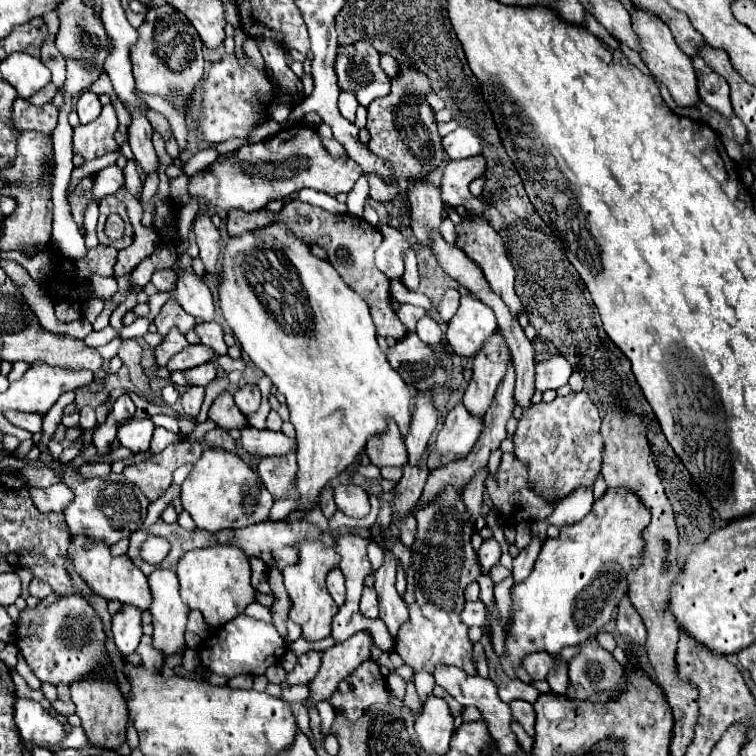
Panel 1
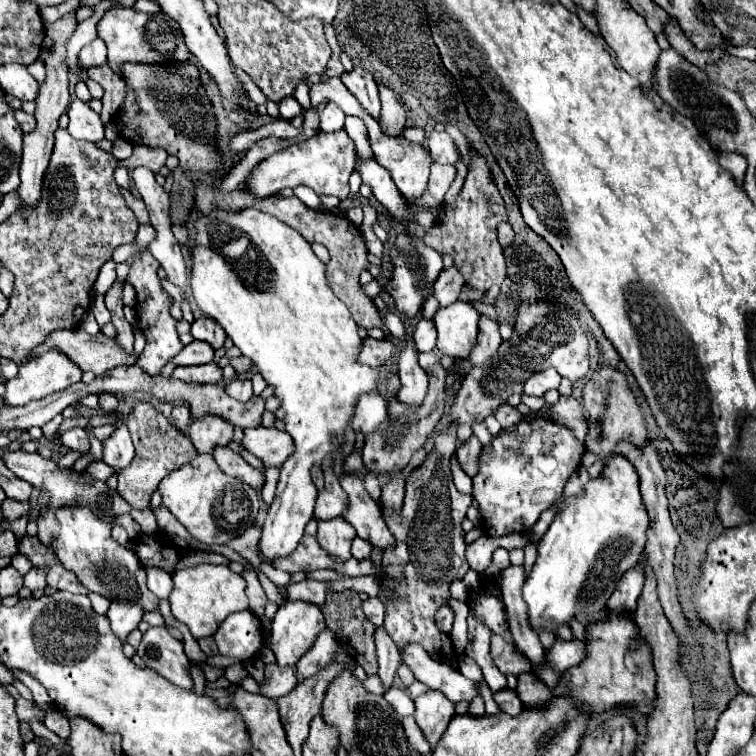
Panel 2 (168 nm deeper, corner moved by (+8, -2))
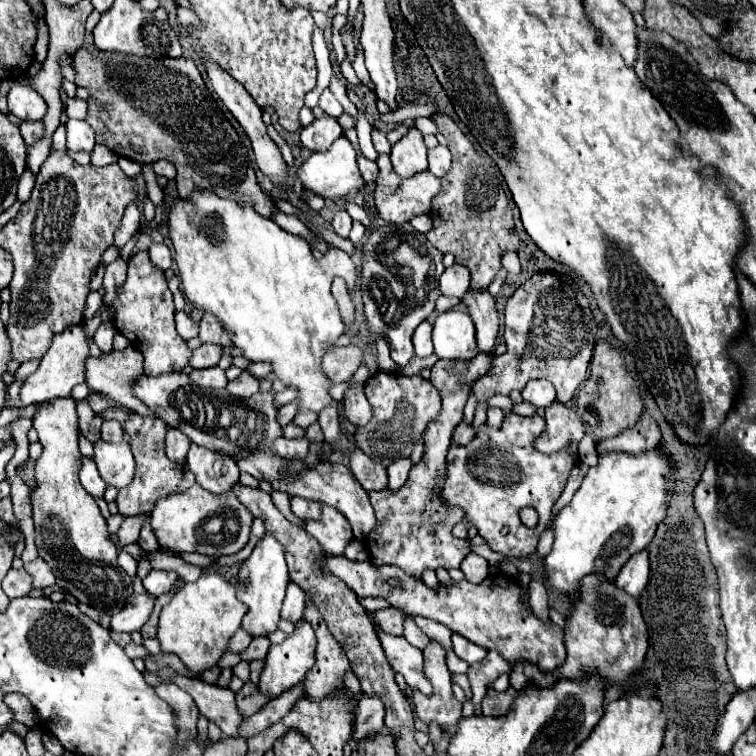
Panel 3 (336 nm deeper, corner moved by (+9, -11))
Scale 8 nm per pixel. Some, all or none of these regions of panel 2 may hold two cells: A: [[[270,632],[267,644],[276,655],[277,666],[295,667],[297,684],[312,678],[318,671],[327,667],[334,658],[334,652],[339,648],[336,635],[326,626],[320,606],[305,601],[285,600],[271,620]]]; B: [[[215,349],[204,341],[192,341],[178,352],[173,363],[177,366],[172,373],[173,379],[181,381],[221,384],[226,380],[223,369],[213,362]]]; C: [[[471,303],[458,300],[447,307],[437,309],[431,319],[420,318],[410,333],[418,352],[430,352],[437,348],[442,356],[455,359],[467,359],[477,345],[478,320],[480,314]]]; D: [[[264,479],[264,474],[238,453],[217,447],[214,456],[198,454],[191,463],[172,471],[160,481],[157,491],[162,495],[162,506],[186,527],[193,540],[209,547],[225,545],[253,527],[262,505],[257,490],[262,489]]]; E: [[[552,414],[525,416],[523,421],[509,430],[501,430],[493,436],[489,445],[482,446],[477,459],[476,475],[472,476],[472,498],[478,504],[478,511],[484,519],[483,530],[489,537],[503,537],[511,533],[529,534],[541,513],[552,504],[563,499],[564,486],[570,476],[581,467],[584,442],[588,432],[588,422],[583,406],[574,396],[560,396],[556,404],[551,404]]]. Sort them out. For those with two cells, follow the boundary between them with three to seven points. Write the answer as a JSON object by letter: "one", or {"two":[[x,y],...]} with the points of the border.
{"A":{"two":[[327,628],[315,638],[313,644],[300,657],[295,666]]},"B":{"two":[[213,362],[195,364],[177,366]]},"C":{"two":[[431,319],[436,329],[436,347]]},"D":{"two":[[214,456],[213,459],[223,472],[229,476],[241,479],[256,490]]},"E":{"two":[[541,415],[561,422],[582,442]]}}

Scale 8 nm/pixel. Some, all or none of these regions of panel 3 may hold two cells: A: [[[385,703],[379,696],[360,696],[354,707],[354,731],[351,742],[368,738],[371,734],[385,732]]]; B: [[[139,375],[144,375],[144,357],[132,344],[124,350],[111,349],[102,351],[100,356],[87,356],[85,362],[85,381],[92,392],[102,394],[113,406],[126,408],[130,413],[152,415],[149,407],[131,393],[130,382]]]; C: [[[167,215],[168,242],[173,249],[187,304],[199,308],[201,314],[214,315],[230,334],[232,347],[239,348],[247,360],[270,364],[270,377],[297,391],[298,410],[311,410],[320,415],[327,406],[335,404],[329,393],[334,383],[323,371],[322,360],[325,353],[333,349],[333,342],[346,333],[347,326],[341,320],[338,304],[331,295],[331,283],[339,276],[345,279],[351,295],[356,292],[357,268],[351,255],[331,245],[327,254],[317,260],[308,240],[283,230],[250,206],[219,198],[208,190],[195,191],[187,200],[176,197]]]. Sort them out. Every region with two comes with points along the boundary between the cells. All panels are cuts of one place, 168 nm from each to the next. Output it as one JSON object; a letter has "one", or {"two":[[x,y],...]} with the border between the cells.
{"A":"one","B":"one","C":"one"}

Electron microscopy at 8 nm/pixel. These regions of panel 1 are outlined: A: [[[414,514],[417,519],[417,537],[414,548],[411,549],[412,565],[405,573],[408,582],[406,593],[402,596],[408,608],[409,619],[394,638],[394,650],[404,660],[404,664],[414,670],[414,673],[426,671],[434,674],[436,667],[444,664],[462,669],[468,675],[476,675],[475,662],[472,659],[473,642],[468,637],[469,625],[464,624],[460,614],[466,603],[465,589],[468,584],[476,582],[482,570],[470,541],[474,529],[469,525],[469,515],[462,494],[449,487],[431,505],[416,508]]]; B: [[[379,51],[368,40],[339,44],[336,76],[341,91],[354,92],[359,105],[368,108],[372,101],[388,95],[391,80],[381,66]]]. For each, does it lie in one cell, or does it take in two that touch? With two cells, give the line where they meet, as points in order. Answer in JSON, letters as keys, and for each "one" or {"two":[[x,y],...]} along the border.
{"A":"one","B":"one"}

